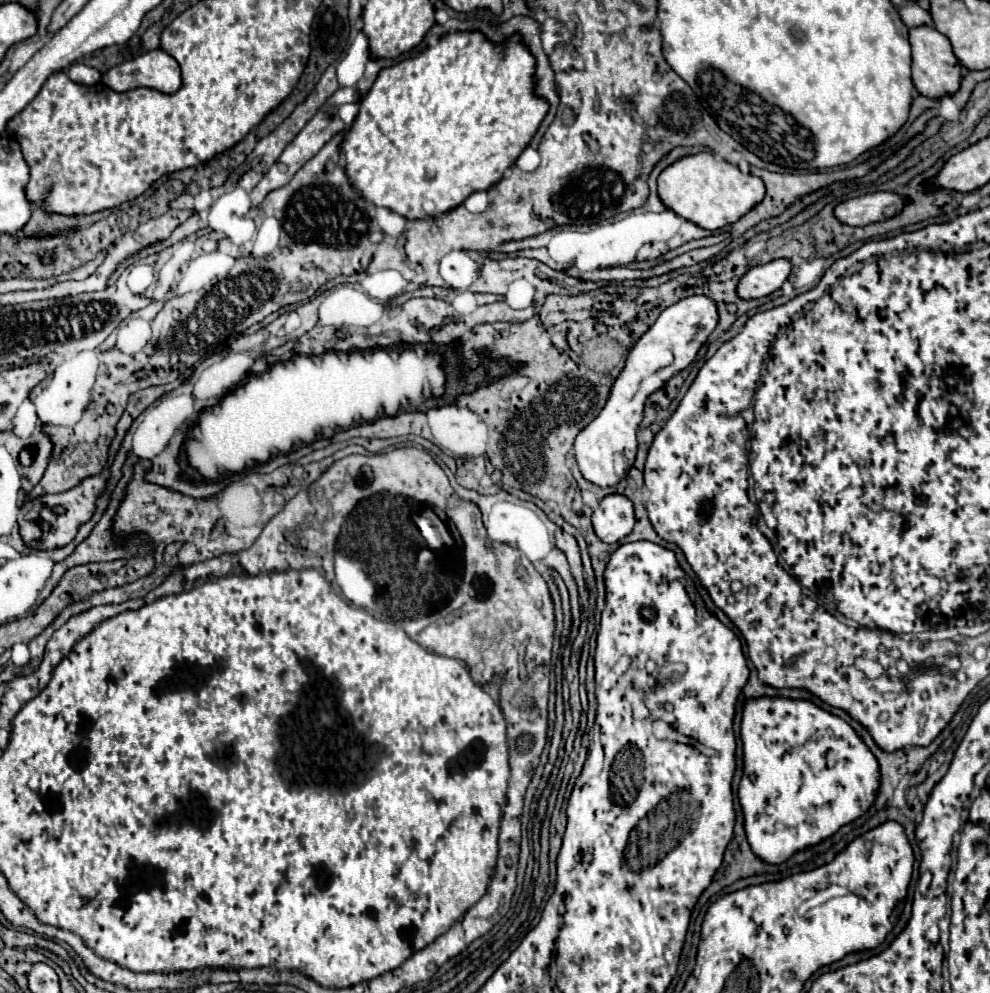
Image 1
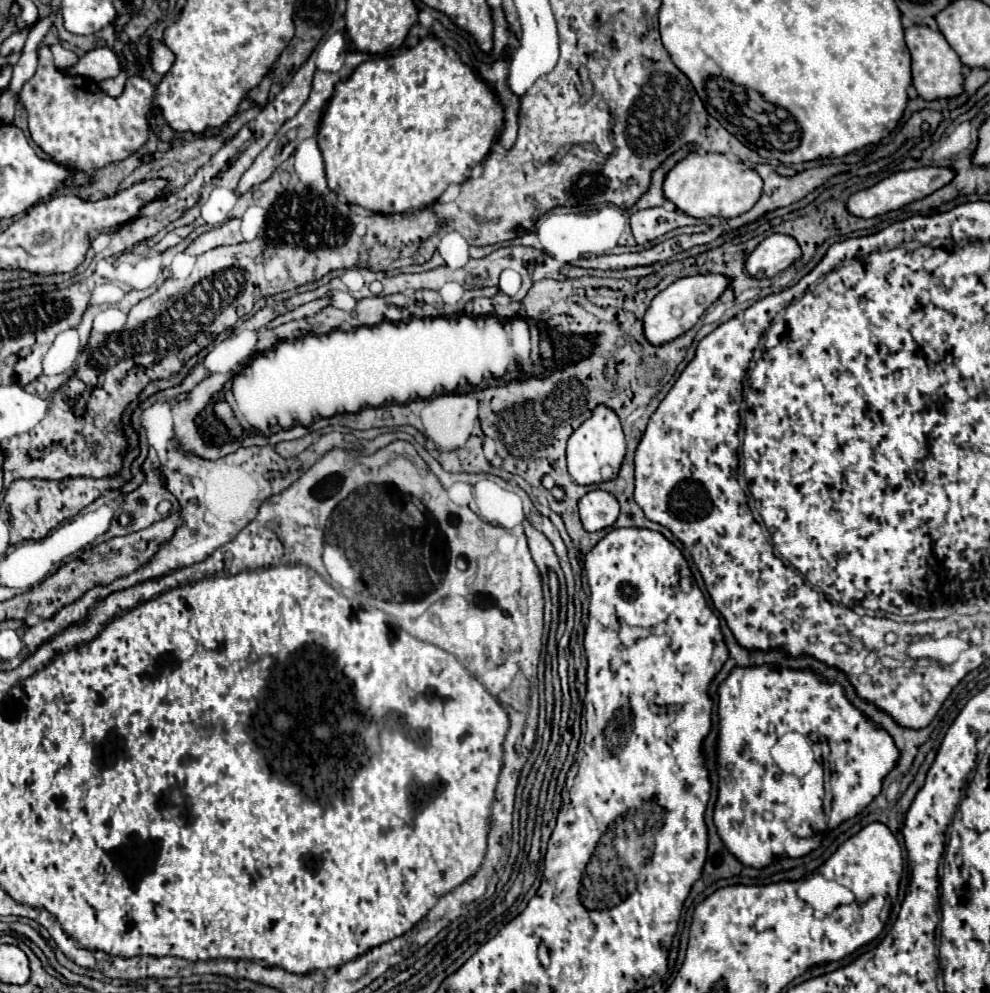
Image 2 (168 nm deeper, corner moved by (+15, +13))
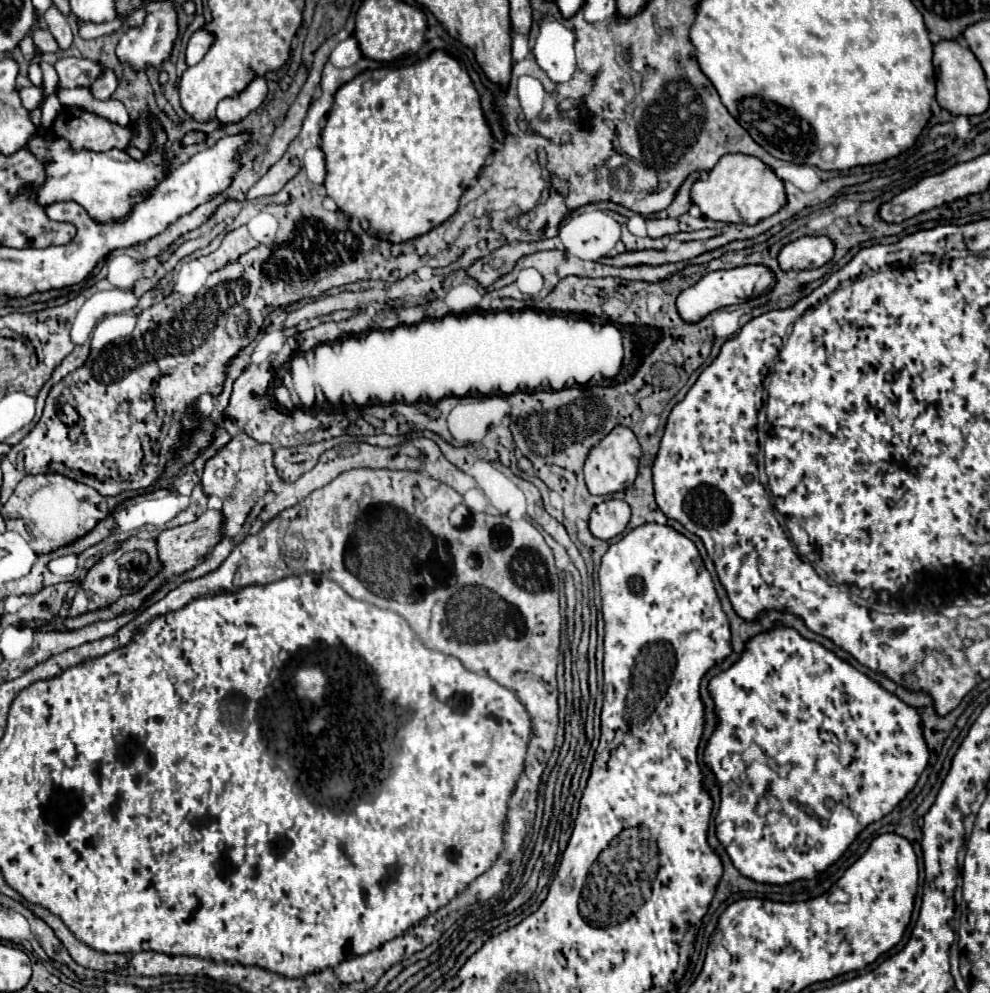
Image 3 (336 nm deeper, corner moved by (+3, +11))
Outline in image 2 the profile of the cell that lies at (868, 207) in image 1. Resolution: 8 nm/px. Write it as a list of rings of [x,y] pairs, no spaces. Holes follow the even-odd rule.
[[[920,167],[920,169],[910,169],[910,171],[900,171],[880,183],[876,183],[870,189],[858,191],[848,199],[848,211],[856,217],[862,219],[870,219],[870,217],[878,217],[884,215],[888,211],[896,211],[906,207],[908,203],[916,201],[916,199],[924,199],[924,195],[932,195],[932,191],[938,191],[940,187],[948,185],[952,179],[956,177],[956,171],[950,167]]]

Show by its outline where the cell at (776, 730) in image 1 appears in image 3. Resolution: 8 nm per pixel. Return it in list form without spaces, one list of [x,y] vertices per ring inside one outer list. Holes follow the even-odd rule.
[[[778,625],[770,633],[756,635],[754,639],[750,639],[746,649],[744,649],[744,653],[742,653],[742,657],[728,671],[722,671],[720,675],[716,675],[710,681],[708,687],[710,687],[710,695],[712,695],[714,703],[716,703],[718,717],[720,717],[720,725],[714,731],[714,735],[710,737],[710,741],[708,741],[706,749],[704,749],[704,761],[714,771],[716,779],[720,783],[720,797],[722,797],[720,799],[720,811],[716,815],[716,835],[722,841],[722,845],[726,847],[734,867],[744,877],[750,877],[754,881],[784,885],[784,883],[790,883],[790,881],[796,881],[796,879],[812,879],[818,871],[824,871],[828,865],[832,865],[844,853],[844,849],[856,839],[860,829],[864,829],[872,821],[878,821],[880,817],[890,813],[906,797],[906,793],[916,785],[920,773],[924,771],[924,767],[928,763],[928,747],[924,745],[924,737],[920,733],[920,711],[904,705],[900,699],[896,699],[892,693],[888,693],[882,687],[878,687],[864,673],[860,673],[858,669],[854,669],[846,661],[838,659],[834,653],[824,649],[820,643],[806,641],[794,629],[784,629],[784,627]],[[822,731],[834,733],[838,737],[838,741],[850,741],[856,747],[848,767],[840,765],[838,747],[834,747],[832,743],[824,743],[820,739]],[[750,745],[758,745],[764,751],[768,761],[764,761],[764,763],[758,763],[758,761],[746,763],[742,759],[742,751],[746,751]],[[760,805],[768,805],[768,809],[764,809],[764,813],[760,813]]]

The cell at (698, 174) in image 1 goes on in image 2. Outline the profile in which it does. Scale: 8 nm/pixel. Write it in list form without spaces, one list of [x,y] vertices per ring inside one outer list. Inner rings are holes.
[[[690,153],[668,173],[664,195],[690,217],[736,217],[756,205],[762,195],[762,179],[754,169],[730,161],[722,153]]]

